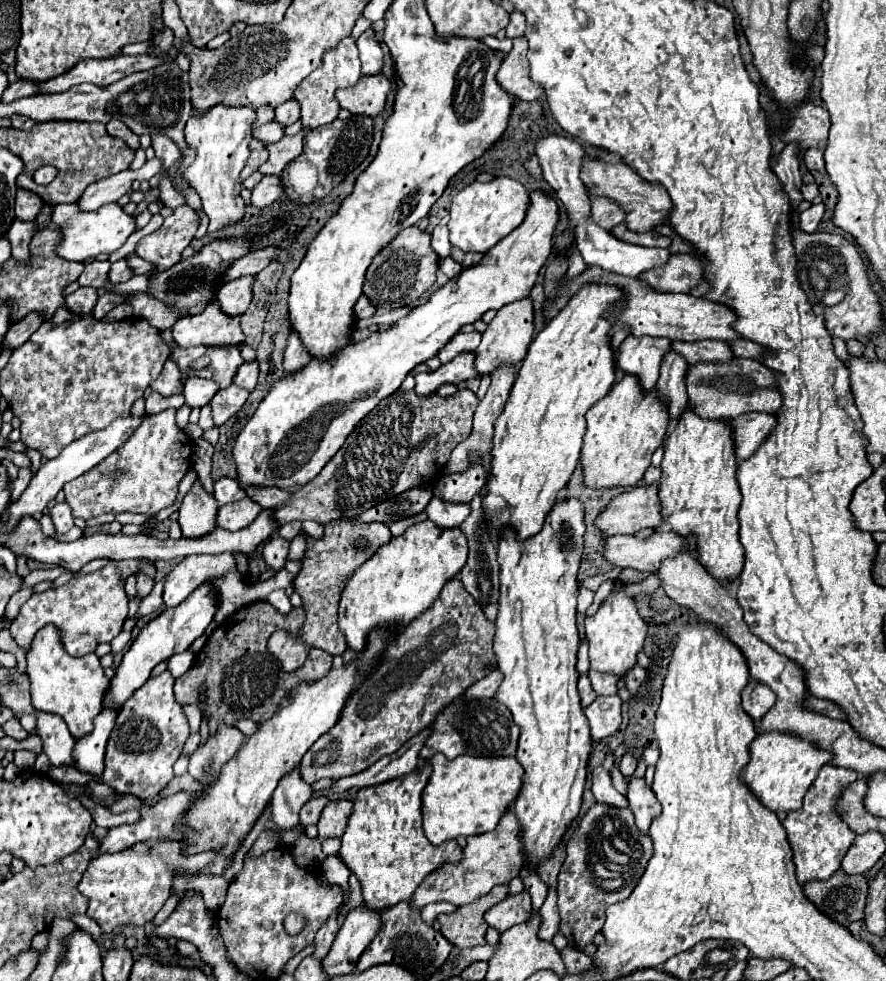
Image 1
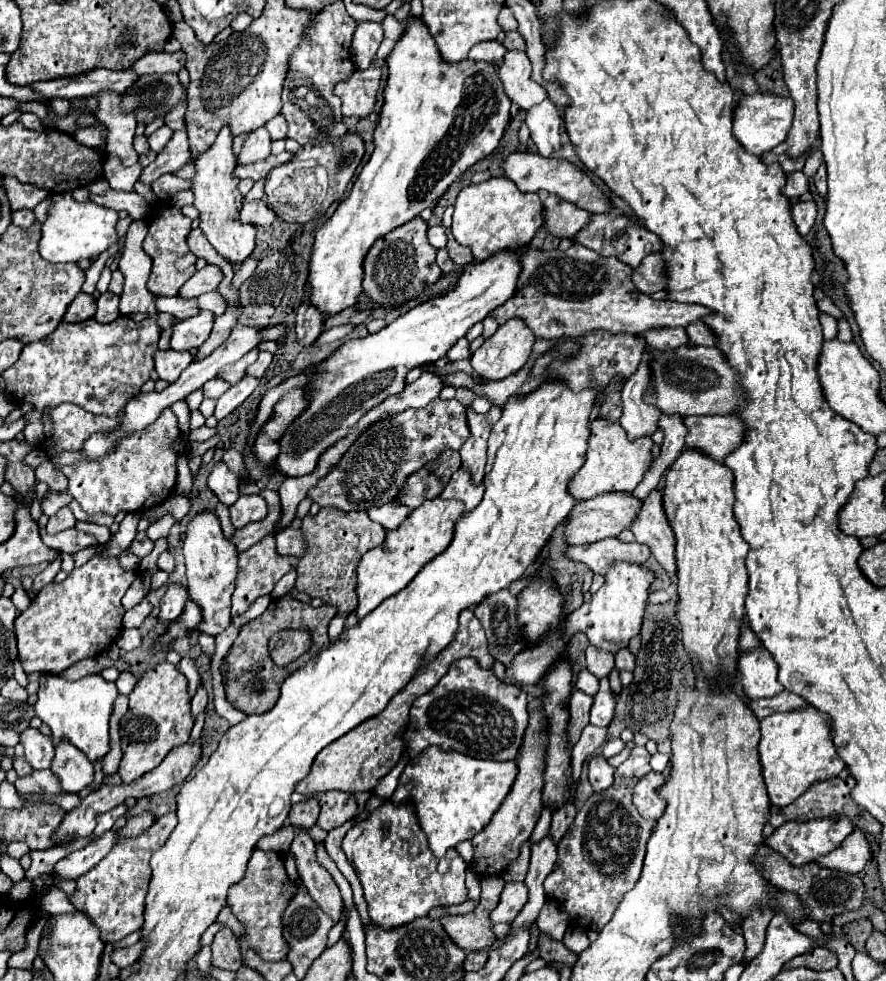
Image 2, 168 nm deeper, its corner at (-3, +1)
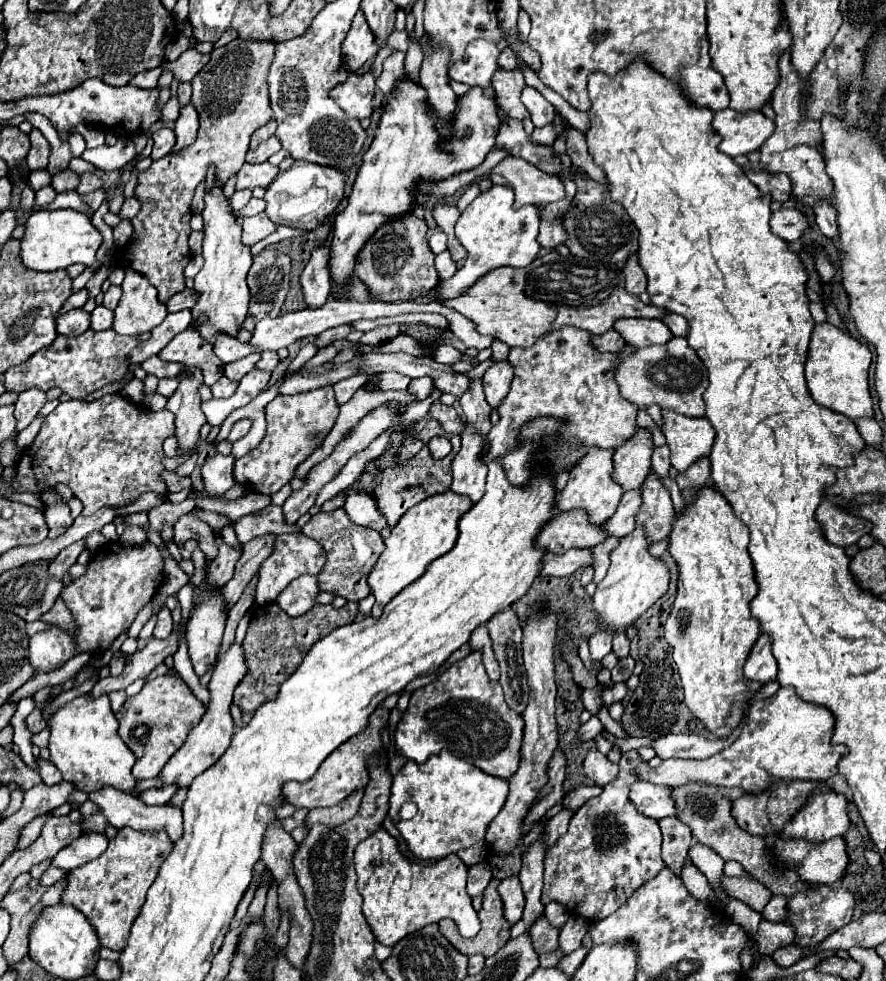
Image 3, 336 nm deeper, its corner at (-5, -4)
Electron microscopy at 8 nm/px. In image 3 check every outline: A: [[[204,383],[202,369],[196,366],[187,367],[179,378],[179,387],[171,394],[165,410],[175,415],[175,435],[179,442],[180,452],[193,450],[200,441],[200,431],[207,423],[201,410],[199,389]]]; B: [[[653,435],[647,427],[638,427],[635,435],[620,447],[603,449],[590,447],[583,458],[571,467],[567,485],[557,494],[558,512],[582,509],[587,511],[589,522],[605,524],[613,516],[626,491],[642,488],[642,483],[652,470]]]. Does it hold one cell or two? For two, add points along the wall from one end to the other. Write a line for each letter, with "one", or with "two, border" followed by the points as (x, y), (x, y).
A: one
B: two, border (615, 448), (612, 455), (612, 477), (625, 491)

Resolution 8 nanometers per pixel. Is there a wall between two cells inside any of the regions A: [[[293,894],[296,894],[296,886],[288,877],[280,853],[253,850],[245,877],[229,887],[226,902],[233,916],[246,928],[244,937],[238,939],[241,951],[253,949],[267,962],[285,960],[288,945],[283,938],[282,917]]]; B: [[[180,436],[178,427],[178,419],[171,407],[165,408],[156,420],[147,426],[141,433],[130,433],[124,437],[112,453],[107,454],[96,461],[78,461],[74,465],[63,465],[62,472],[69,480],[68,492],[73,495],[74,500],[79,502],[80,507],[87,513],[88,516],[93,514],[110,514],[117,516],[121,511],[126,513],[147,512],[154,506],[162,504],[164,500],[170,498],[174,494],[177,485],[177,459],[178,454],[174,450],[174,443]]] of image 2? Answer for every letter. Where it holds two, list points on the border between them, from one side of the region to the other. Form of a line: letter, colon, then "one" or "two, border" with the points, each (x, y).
A: one
B: one

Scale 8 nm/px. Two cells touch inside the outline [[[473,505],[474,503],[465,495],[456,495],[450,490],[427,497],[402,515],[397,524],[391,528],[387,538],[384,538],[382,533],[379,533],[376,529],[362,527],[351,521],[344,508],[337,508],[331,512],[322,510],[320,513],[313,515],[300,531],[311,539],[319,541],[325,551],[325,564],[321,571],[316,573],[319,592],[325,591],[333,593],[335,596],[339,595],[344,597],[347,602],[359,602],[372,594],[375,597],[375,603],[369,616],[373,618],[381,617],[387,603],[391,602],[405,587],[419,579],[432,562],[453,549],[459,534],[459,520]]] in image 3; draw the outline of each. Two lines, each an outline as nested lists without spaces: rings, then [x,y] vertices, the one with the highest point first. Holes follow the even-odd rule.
[[[447,490],[427,497],[402,515],[397,524],[391,528],[389,536],[384,538],[383,553],[367,576],[367,584],[375,597],[369,616],[381,617],[387,603],[405,587],[419,579],[432,562],[453,549],[459,534],[459,520],[473,505],[474,503],[465,495],[456,495],[453,491]]]
[[[337,508],[331,512],[322,510],[313,515],[300,531],[311,539],[319,541],[325,551],[325,564],[321,571],[316,573],[319,592],[325,591],[333,593],[335,596],[339,595],[344,597],[347,602],[359,602],[371,594],[367,576],[383,553],[384,537],[382,533],[351,521],[344,508]]]

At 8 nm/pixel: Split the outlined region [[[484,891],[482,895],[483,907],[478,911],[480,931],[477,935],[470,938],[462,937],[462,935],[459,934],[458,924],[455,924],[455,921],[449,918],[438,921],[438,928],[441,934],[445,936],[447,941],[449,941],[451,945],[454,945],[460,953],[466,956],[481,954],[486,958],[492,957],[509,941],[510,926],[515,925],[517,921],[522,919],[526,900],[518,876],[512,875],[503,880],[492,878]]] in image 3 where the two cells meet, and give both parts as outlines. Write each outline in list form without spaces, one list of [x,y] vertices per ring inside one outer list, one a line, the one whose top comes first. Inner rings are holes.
[[[512,875],[501,880],[497,888],[503,904],[503,917],[508,925],[515,925],[522,919],[526,900],[518,876]]]
[[[492,878],[482,895],[483,907],[478,911],[480,931],[470,938],[459,934],[458,924],[449,918],[438,921],[439,931],[460,953],[470,956],[481,954],[492,957],[509,941],[509,928],[503,917],[503,904],[497,892],[501,880]]]

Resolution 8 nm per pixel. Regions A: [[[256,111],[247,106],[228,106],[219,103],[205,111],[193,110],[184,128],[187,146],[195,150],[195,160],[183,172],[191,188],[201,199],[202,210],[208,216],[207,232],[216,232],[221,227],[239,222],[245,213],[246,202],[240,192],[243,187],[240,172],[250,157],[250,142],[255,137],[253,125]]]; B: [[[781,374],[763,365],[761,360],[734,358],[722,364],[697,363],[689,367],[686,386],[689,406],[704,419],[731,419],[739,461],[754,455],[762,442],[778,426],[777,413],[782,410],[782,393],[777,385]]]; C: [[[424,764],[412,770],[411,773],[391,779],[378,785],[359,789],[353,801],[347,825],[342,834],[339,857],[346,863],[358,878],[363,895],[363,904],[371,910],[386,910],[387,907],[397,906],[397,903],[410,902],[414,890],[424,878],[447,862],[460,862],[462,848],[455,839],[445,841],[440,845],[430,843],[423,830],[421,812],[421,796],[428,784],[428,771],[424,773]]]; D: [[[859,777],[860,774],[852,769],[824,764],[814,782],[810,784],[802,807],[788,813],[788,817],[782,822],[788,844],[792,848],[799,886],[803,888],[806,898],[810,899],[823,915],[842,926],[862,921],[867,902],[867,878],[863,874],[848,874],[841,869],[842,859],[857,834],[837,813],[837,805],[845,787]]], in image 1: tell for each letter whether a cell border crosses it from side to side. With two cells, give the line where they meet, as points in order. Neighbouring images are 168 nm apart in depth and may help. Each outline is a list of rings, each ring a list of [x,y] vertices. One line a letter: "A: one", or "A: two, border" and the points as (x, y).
A: one
B: two, border (776, 415), (753, 411), (739, 414), (731, 420)
C: one
D: two, border (840, 867), (825, 880), (809, 881), (801, 886)

